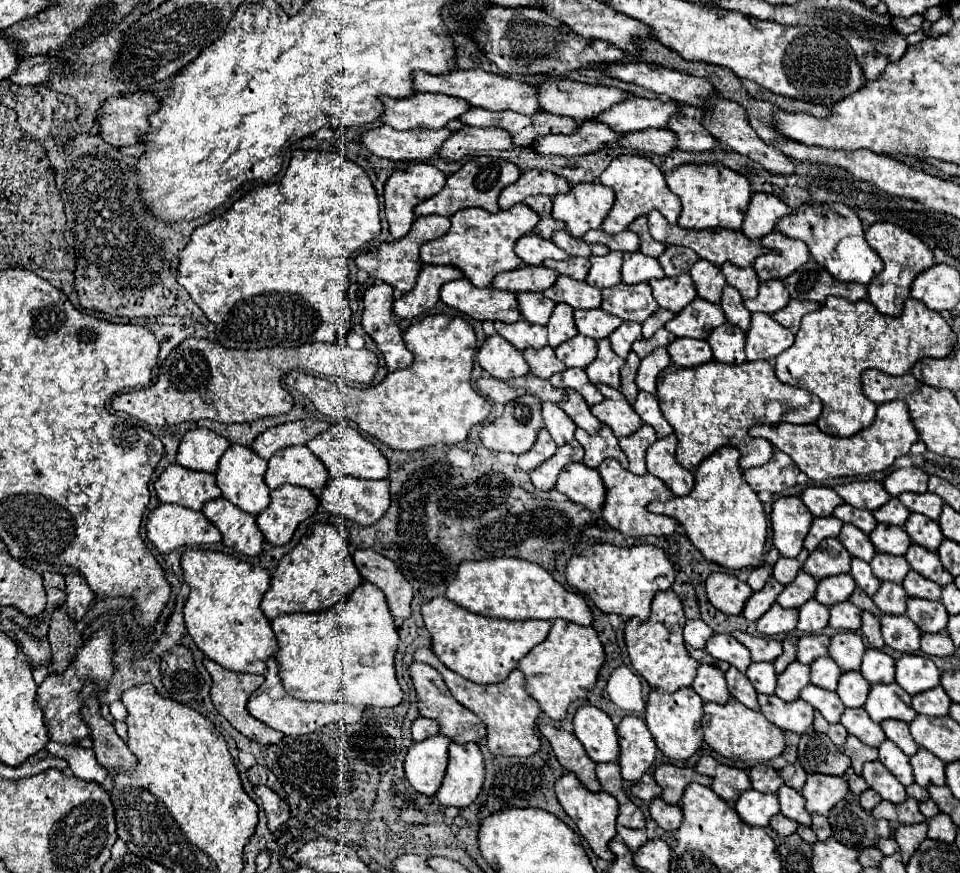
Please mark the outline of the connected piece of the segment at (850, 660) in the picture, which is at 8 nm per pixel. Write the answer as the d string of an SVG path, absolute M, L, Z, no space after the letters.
M839 632L831 638L831 644L829 644L829 656L843 672L859 670L865 650L867 648L861 636L855 632Z

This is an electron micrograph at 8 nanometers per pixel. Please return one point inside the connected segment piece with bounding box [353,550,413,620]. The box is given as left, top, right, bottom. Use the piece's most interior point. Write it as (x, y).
(374, 568)

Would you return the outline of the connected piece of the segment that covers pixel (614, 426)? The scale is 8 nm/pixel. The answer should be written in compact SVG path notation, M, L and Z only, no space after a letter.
M597 384L597 390L605 398L601 404L595 404L591 408L591 412L595 418L599 418L603 424L607 424L617 438L629 436L643 426L643 420L637 416L633 406L625 400L625 396L619 390L609 388L607 384Z

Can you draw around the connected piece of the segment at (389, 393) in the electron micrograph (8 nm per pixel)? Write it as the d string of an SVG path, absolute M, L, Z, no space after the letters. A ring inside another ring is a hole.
M429 314L407 328L407 332L403 334L403 342L413 354L413 364L405 370L387 374L377 386L349 386L345 382L317 378L303 372L291 372L285 382L289 388L305 394L321 414L331 416L335 420L351 420L363 432L375 436L393 450L419 450L435 446L437 442L449 446L463 442L475 424L483 424L491 408L489 402L471 388L469 380L475 356L475 332L471 324L461 316Z

